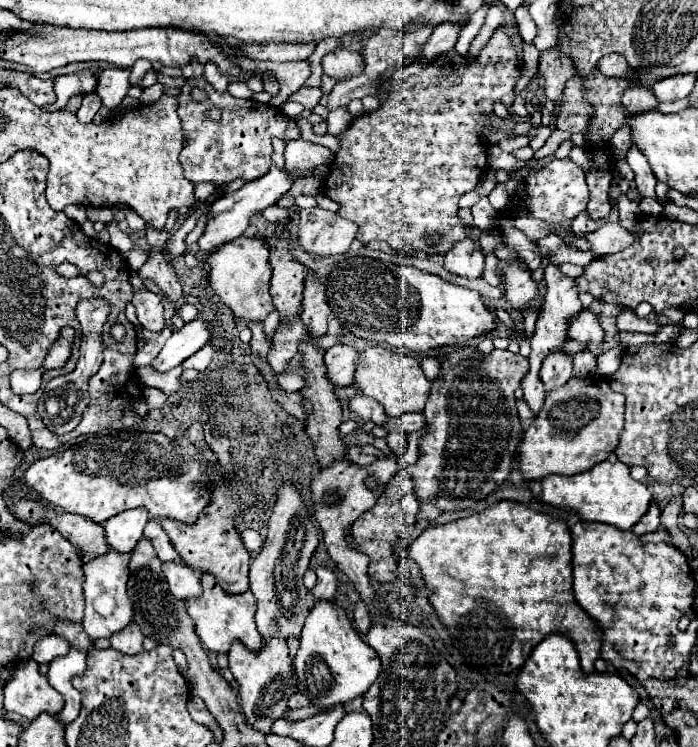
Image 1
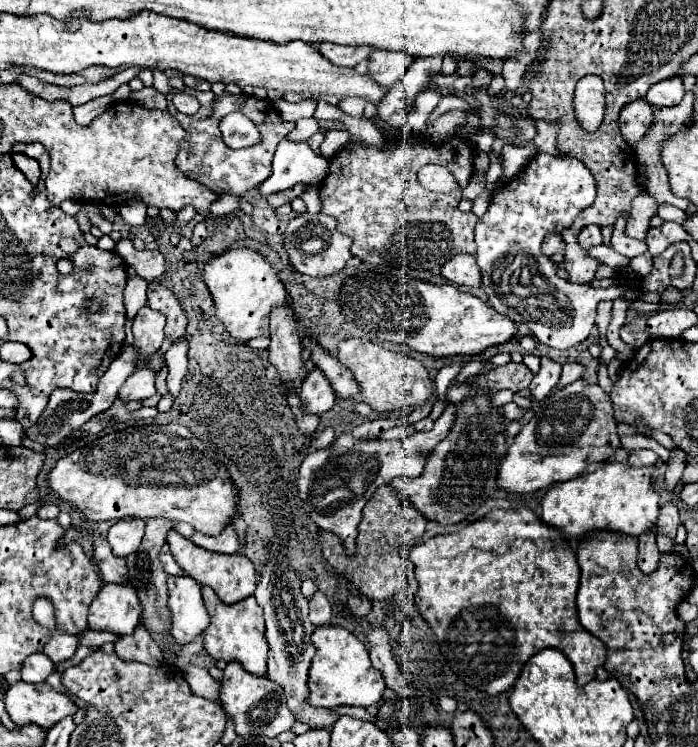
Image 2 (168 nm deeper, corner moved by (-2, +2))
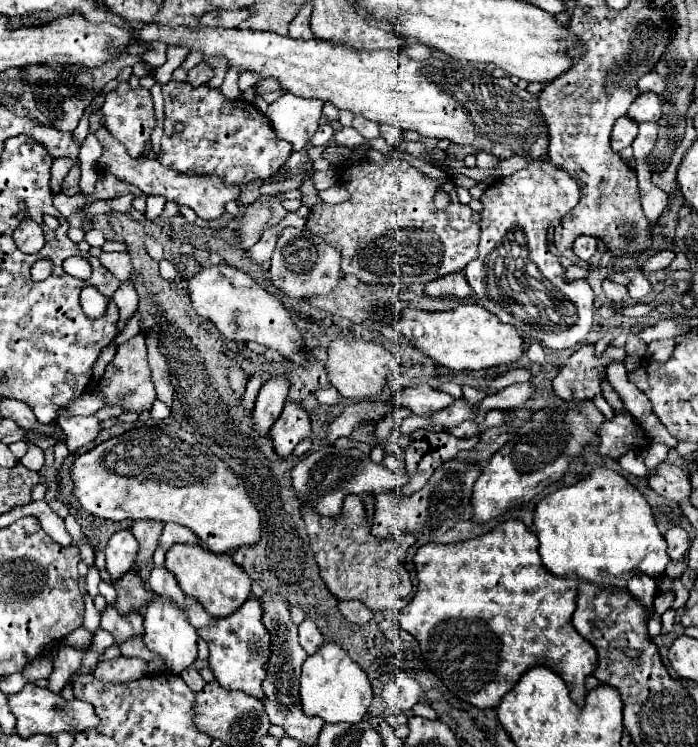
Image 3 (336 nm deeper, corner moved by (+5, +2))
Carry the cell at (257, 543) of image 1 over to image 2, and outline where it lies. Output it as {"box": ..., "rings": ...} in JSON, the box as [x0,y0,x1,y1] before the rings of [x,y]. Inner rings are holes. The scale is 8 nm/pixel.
{"box":[189,526,239,554],"rings":[[[227,526],[219,536],[203,536],[201,532],[193,532],[189,540],[209,552],[221,552],[221,554],[235,554],[239,548],[239,540],[233,526]]]}

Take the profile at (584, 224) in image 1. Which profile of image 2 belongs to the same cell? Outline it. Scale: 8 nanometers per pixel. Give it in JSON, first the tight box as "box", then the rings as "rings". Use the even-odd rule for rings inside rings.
{"box":[579,224,603,250],"rings":[[[593,224],[591,226],[585,226],[581,230],[581,234],[579,234],[579,244],[585,250],[589,250],[589,248],[601,244],[601,242],[603,242],[603,238],[601,238],[601,228],[599,226],[593,226]]]}

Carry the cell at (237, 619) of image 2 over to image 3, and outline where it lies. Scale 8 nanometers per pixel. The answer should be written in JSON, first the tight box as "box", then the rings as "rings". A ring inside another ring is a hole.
{"box":[188,598,270,698],"rings":[[[248,598],[234,614],[226,618],[214,618],[210,616],[200,602],[190,602],[188,620],[194,622],[198,636],[206,640],[210,648],[210,668],[216,676],[216,680],[228,688],[228,690],[242,690],[250,696],[264,698],[262,692],[262,680],[266,678],[266,664],[268,664],[268,652],[270,652],[270,636],[266,628],[262,626],[262,608],[256,598]]]}

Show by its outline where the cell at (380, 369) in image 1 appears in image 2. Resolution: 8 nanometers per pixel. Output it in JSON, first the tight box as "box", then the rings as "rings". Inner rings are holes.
{"box":[337,338,433,414],"rings":[[[361,338],[341,340],[337,350],[339,350],[337,360],[357,380],[363,402],[369,404],[379,414],[387,414],[387,412],[393,412],[403,406],[421,406],[433,394],[433,382],[429,378],[429,372],[423,366],[423,362],[419,362],[415,358],[385,350],[371,342],[363,342]]]}

